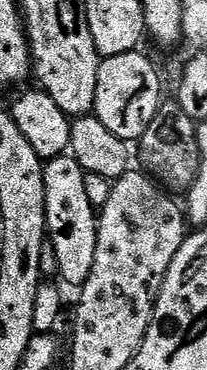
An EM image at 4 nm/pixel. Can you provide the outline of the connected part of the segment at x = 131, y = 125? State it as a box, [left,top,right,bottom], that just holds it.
[93,50,164,144]

